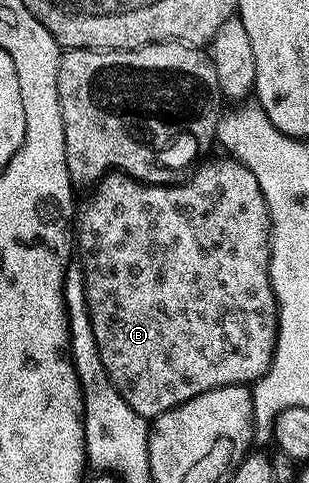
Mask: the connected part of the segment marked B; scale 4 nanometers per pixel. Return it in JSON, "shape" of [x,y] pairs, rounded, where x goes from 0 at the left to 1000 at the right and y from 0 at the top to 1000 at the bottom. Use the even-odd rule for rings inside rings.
{"shape":[[[670,331],[644,340],[586,383],[469,383],[405,358],[350,358],[301,385],[294,400],[304,402],[282,412],[269,433],[262,427],[246,449],[246,524],[265,530],[259,555],[278,582],[278,634],[291,646],[298,694],[311,694],[317,733],[350,768],[356,791],[375,810],[388,810],[414,843],[476,867],[515,863],[531,851],[592,839],[608,826],[676,805],[819,793],[854,778],[887,741],[887,714],[900,708],[900,629],[874,584],[867,420],[841,395],[841,379],[828,379],[828,362],[770,333],[728,331]]]}

